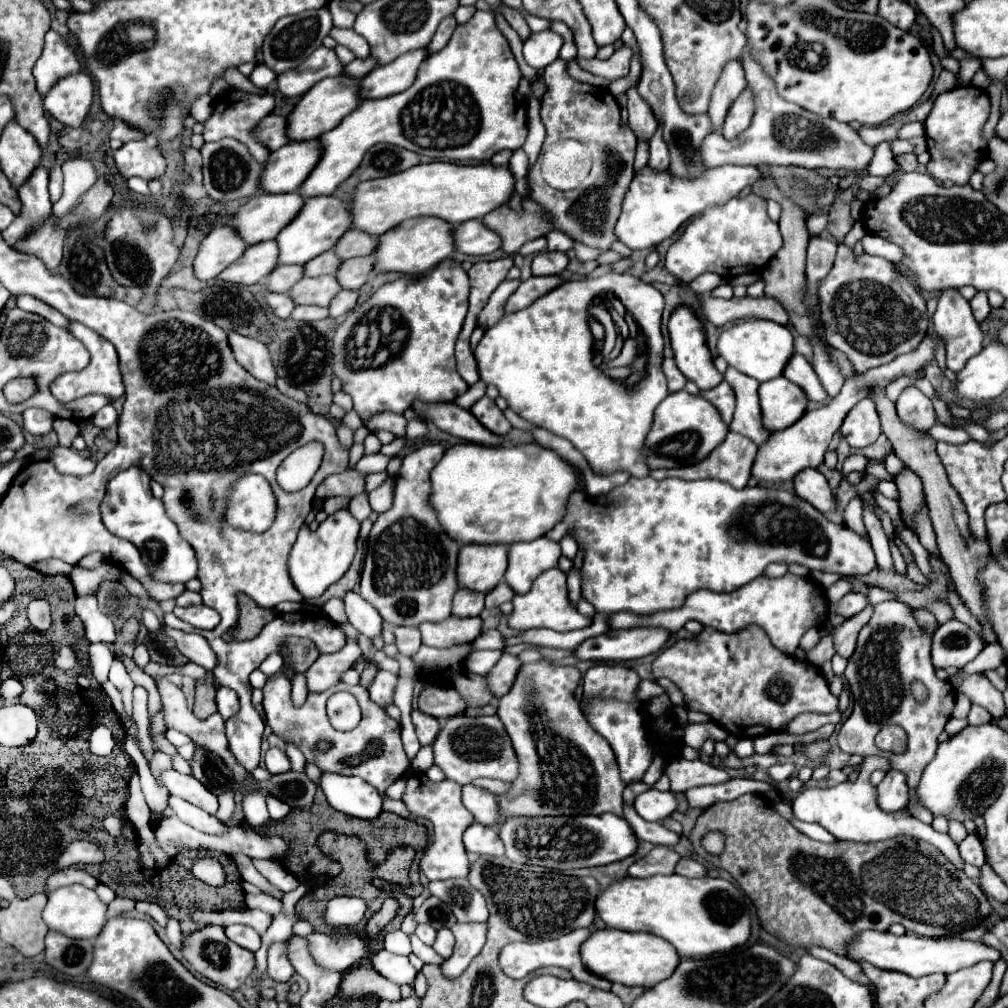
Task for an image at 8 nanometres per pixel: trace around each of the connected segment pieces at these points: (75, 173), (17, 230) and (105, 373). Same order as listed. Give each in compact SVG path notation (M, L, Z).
M73 158L63 164L63 174L65 174L65 184L63 184L63 196L57 204L53 204L53 218L59 222L75 204L81 194L85 194L97 180L95 168L91 162Z
M43 166L19 188L19 199L22 204L21 214L5 230L7 244L17 244L27 232L37 230L51 216L51 200L47 192L49 174Z
M69 322L71 328L67 328L75 338L79 338L85 348L91 352L91 364L83 370L83 372L67 372L63 374L61 378L55 378L49 388L51 388L51 394L57 396L61 402L71 402L75 398L81 398L85 394L91 394L91 392L97 392L97 394L103 394L103 396L109 396L111 400L119 398L125 388L123 388L123 378L121 378L121 370L119 370L119 358L117 358L117 352L115 352L115 346L101 338L97 332L93 332L91 328L79 324L79 322Z

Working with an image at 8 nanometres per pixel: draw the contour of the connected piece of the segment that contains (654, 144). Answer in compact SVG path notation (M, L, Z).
M661 124L657 126L655 134L651 136L649 146L651 146L651 158L649 158L651 168L655 168L655 170L667 170L667 168L669 168L671 158L669 158L669 148L667 148L667 142L663 140L663 130L661 130Z

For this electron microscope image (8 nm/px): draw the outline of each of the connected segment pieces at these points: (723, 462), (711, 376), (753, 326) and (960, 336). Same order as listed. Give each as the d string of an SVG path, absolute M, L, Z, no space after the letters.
M729 432L725 442L699 464L673 468L673 470L651 470L651 476L657 480L717 478L721 482L729 482L733 488L743 488L749 482L749 458L755 458L755 454L757 446L751 444L749 438L737 432Z
M681 304L673 310L671 318L669 318L669 340L671 340L671 348L673 348L673 354L675 354L675 362L677 366L681 368L683 376L693 380L699 390L711 390L715 388L717 384L723 382L723 374L719 374L713 366L713 360L711 360L711 354L709 354L709 348L707 348L707 342L705 342L705 332L703 332L703 324L701 320L695 316L695 312Z
M745 320L727 328L717 340L717 354L727 362L727 366L737 368L739 372L755 378L757 382L767 382L783 374L785 364L793 356L793 336L791 332L769 320Z
M947 288L941 292L937 310L933 314L933 322L935 322L935 330L943 336L943 340L947 342L947 368L953 372L959 372L965 368L967 360L971 356L977 356L983 348L983 334L979 328L979 322L975 320L969 302L959 294L957 288Z

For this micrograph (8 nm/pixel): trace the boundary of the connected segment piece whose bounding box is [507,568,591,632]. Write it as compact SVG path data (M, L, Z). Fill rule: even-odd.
M551 568L543 572L531 586L527 594L515 594L513 598L513 612L509 616L509 628L513 630L529 630L529 628L551 628L557 632L569 632L577 628L585 628L591 624L591 618L581 616L567 598L565 588L565 574L559 568Z

